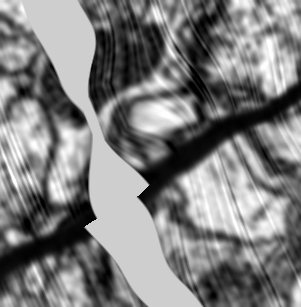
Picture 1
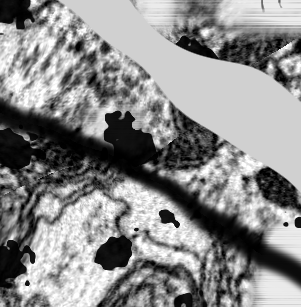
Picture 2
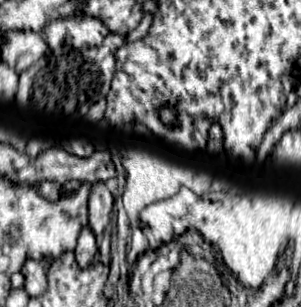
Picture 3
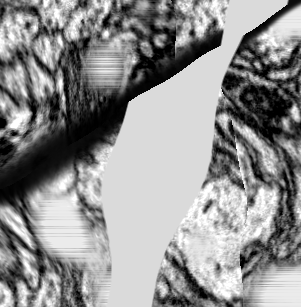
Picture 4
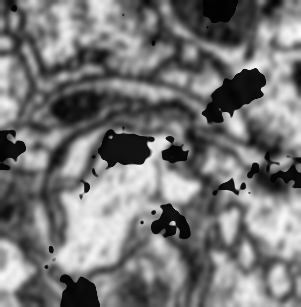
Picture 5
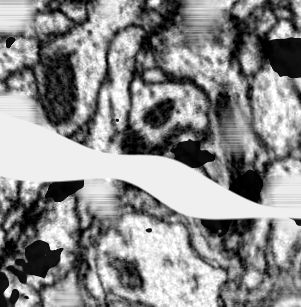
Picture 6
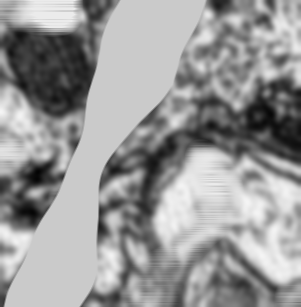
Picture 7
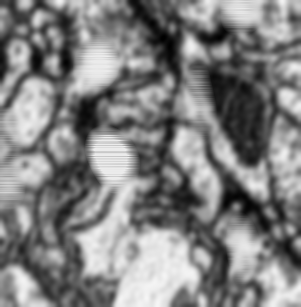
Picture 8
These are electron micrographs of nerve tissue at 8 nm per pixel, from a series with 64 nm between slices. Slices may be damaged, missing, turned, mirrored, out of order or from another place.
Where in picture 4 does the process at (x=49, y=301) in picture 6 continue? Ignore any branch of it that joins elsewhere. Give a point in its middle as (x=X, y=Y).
(x=9, y=215)

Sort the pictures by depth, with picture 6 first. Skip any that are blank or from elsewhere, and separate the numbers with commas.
6, 8, 1, 5, 4, 7, 2, 3

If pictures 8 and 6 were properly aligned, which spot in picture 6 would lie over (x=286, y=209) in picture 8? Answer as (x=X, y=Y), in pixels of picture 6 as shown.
(x=2, y=209)

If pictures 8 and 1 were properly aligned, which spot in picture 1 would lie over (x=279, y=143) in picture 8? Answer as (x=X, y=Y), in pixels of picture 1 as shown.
(x=39, y=131)

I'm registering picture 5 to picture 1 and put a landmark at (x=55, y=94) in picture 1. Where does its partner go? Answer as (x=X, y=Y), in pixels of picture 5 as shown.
(x=243, y=19)

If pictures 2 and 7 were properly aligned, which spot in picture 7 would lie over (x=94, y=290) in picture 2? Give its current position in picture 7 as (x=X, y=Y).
(x=263, y=262)

